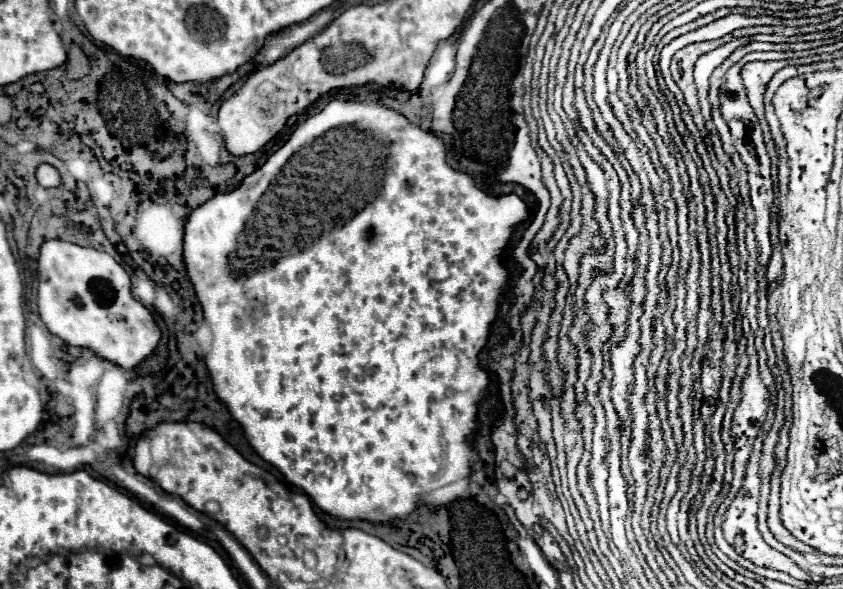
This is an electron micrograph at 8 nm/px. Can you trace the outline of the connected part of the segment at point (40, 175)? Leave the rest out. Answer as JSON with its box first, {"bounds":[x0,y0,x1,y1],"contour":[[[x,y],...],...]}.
{"bounds":[35,164,61,188],"contour":[[[41,164],[35,172],[35,178],[37,182],[43,186],[43,188],[53,188],[53,186],[59,186],[61,184],[61,178],[59,178],[59,172],[49,166],[49,164]]]}

